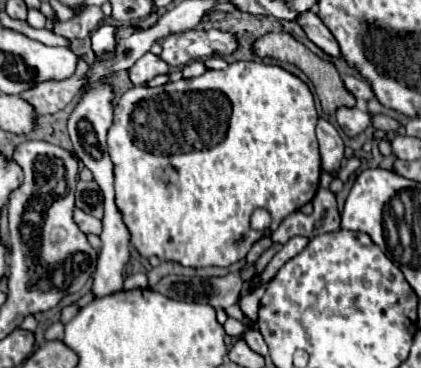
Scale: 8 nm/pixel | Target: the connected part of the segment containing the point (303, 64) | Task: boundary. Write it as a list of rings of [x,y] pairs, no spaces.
[[[271,32],[271,34],[265,34],[261,36],[257,42],[255,42],[255,52],[259,58],[275,58],[275,60],[281,60],[281,62],[289,62],[293,66],[297,66],[315,86],[317,90],[317,96],[321,100],[321,106],[323,106],[323,112],[325,114],[335,114],[337,108],[341,106],[355,106],[355,98],[351,92],[347,92],[347,88],[343,86],[341,82],[341,76],[337,72],[337,68],[329,62],[329,60],[323,60],[319,58],[317,54],[313,54],[309,48],[305,48],[301,42],[297,42],[291,34],[287,32]]]

